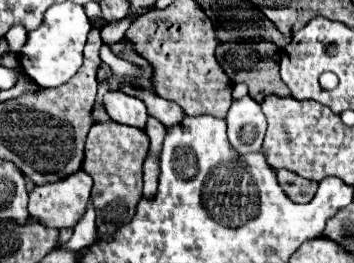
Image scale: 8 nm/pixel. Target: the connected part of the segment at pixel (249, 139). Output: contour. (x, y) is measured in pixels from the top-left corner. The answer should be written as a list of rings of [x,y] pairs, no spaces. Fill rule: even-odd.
[[[250,96],[232,102],[226,116],[226,124],[228,124],[230,144],[238,154],[258,152],[262,148],[266,118],[262,114],[260,104],[254,102]]]

